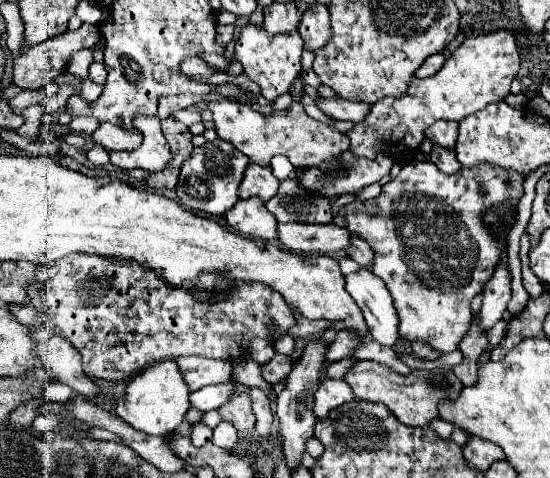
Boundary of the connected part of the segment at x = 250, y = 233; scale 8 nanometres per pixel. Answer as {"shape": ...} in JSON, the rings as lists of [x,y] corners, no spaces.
{"shape":[[[258,197],[238,199],[234,209],[228,209],[222,217],[234,231],[246,237],[276,241],[276,219],[266,211]]]}

